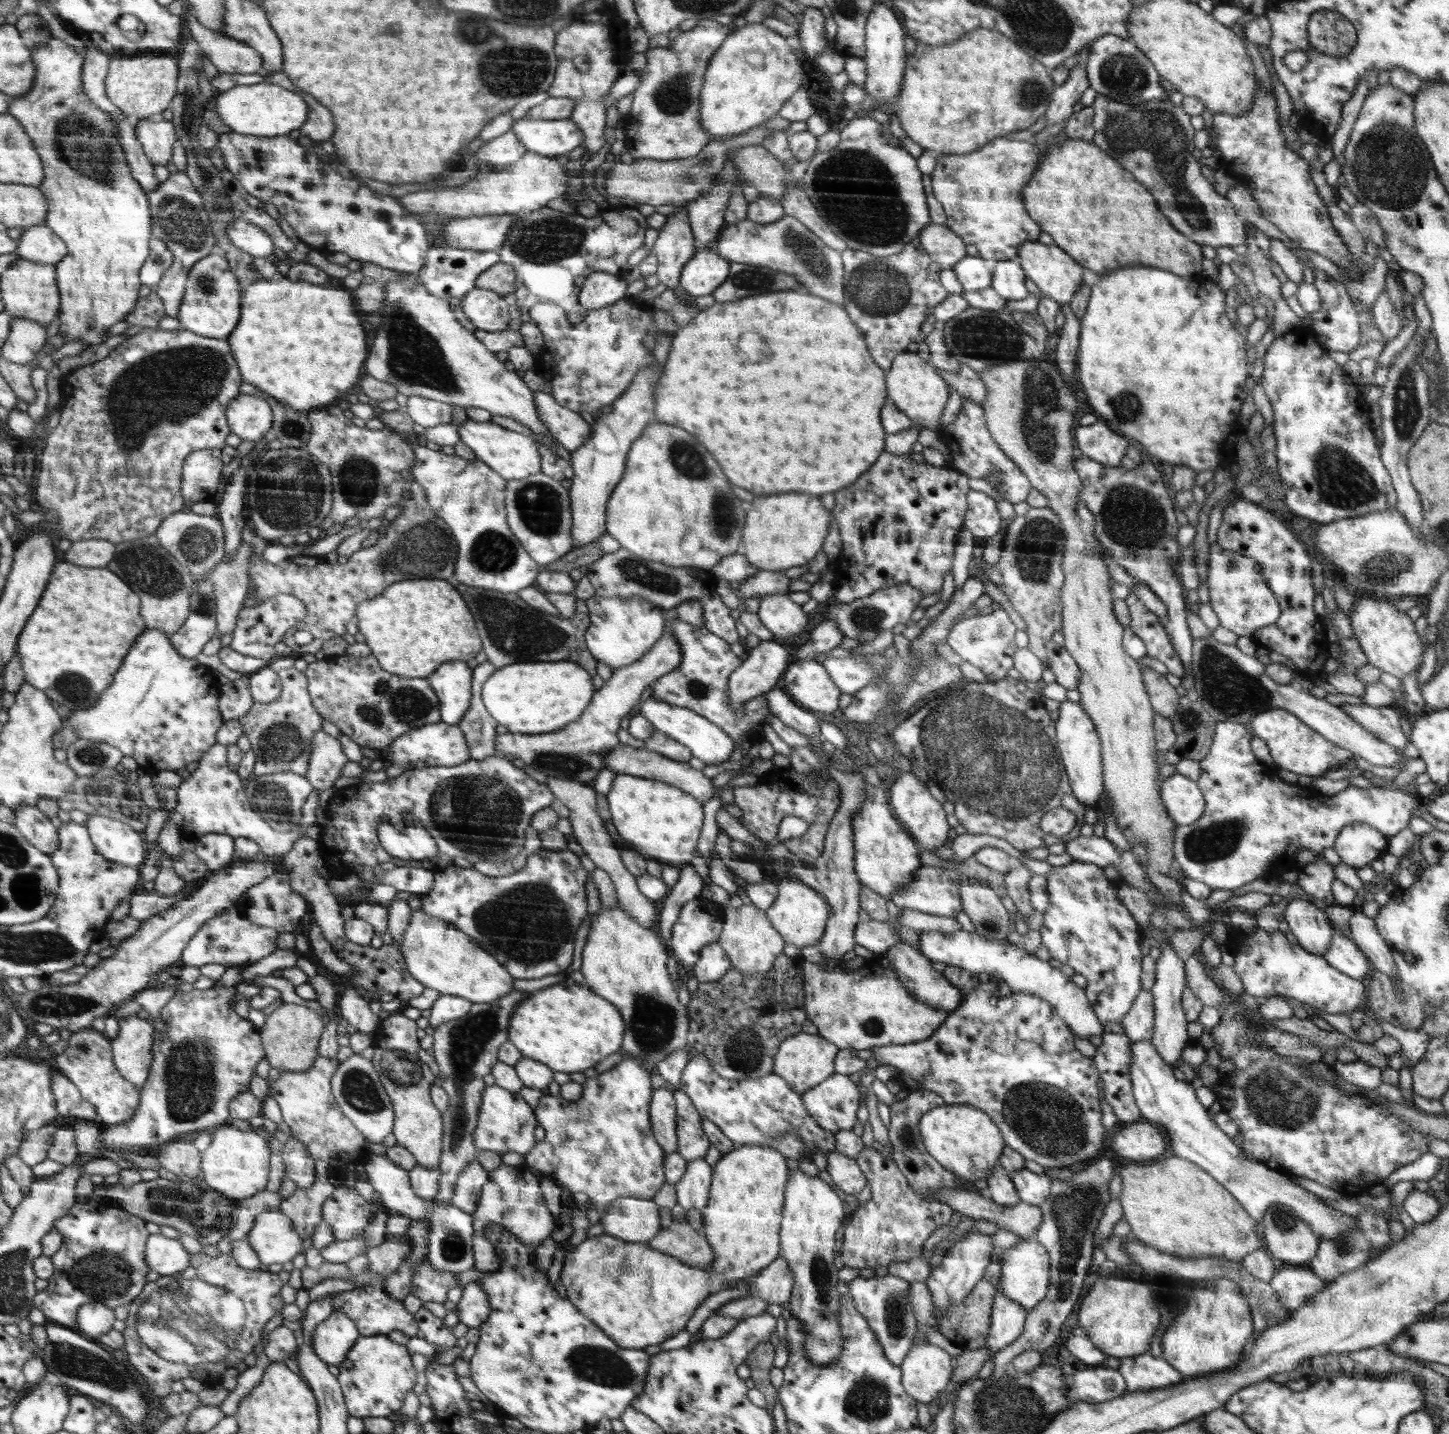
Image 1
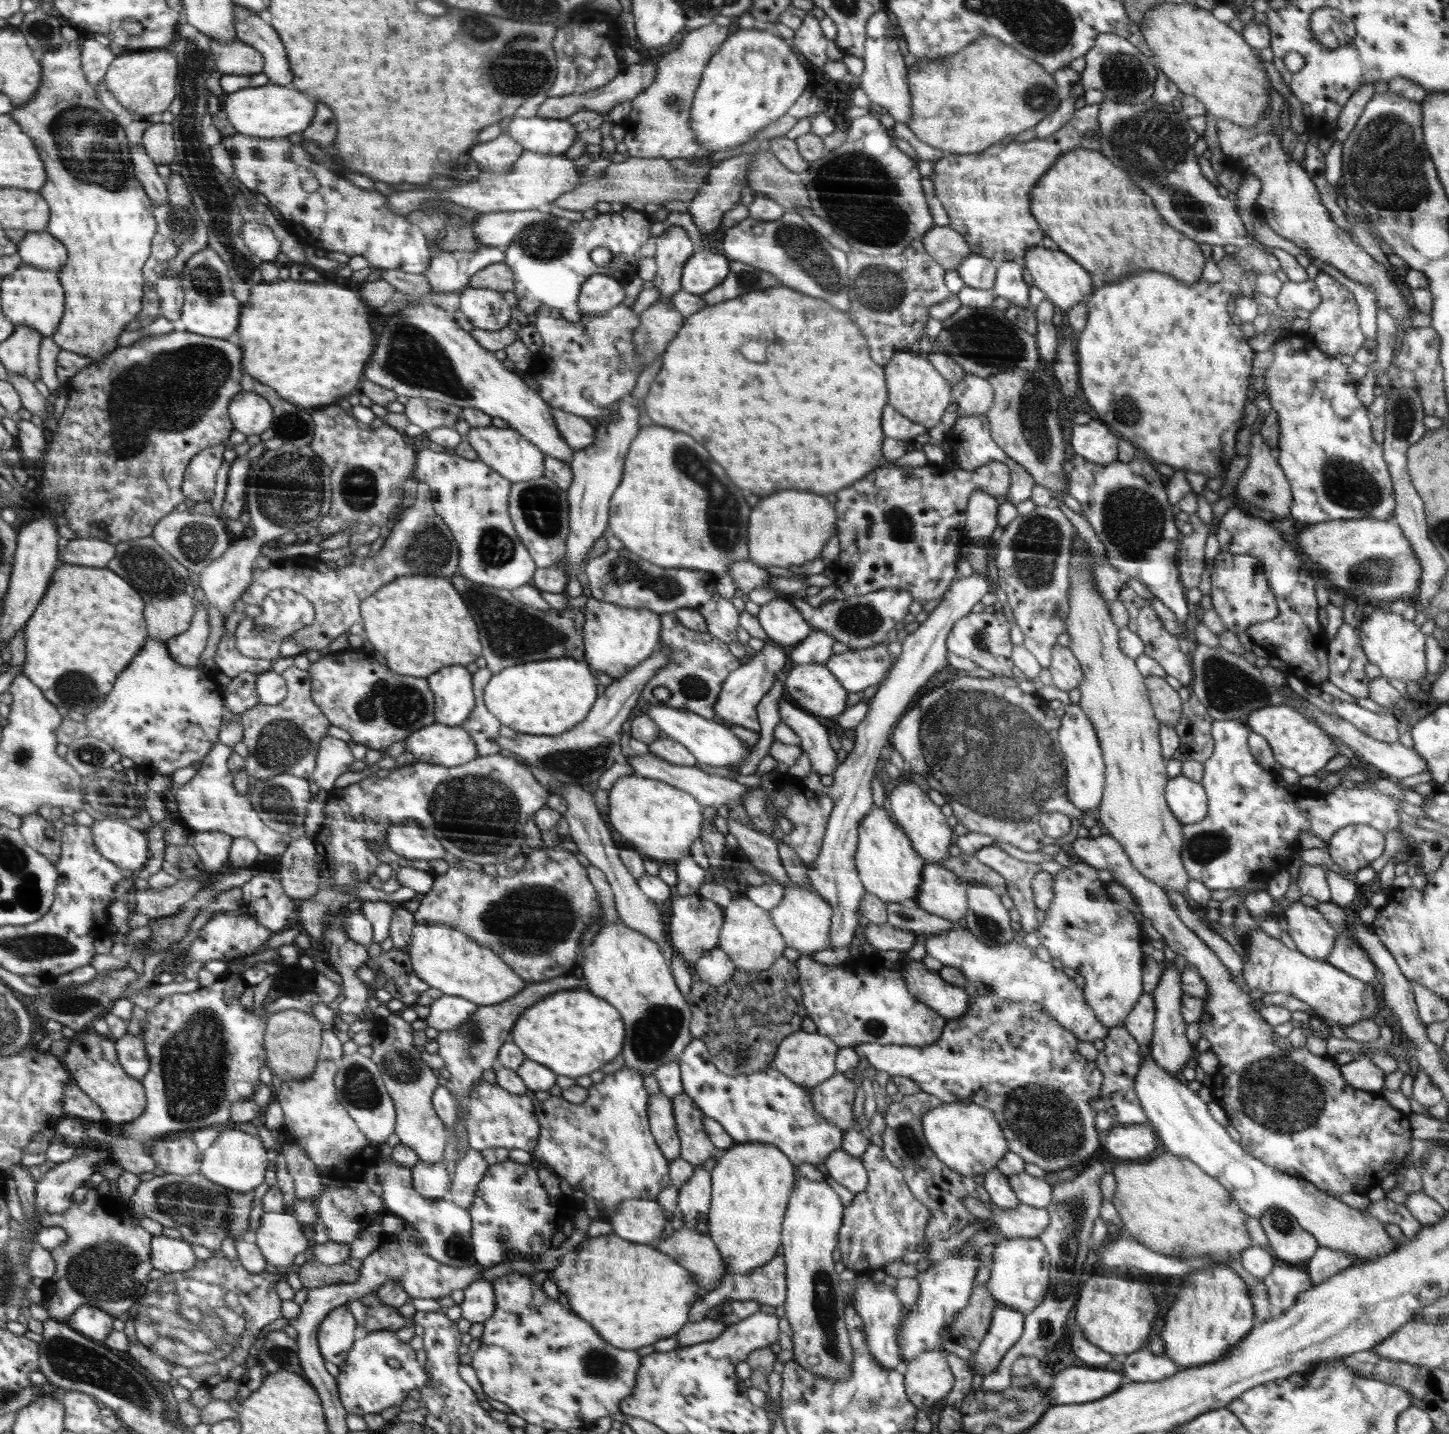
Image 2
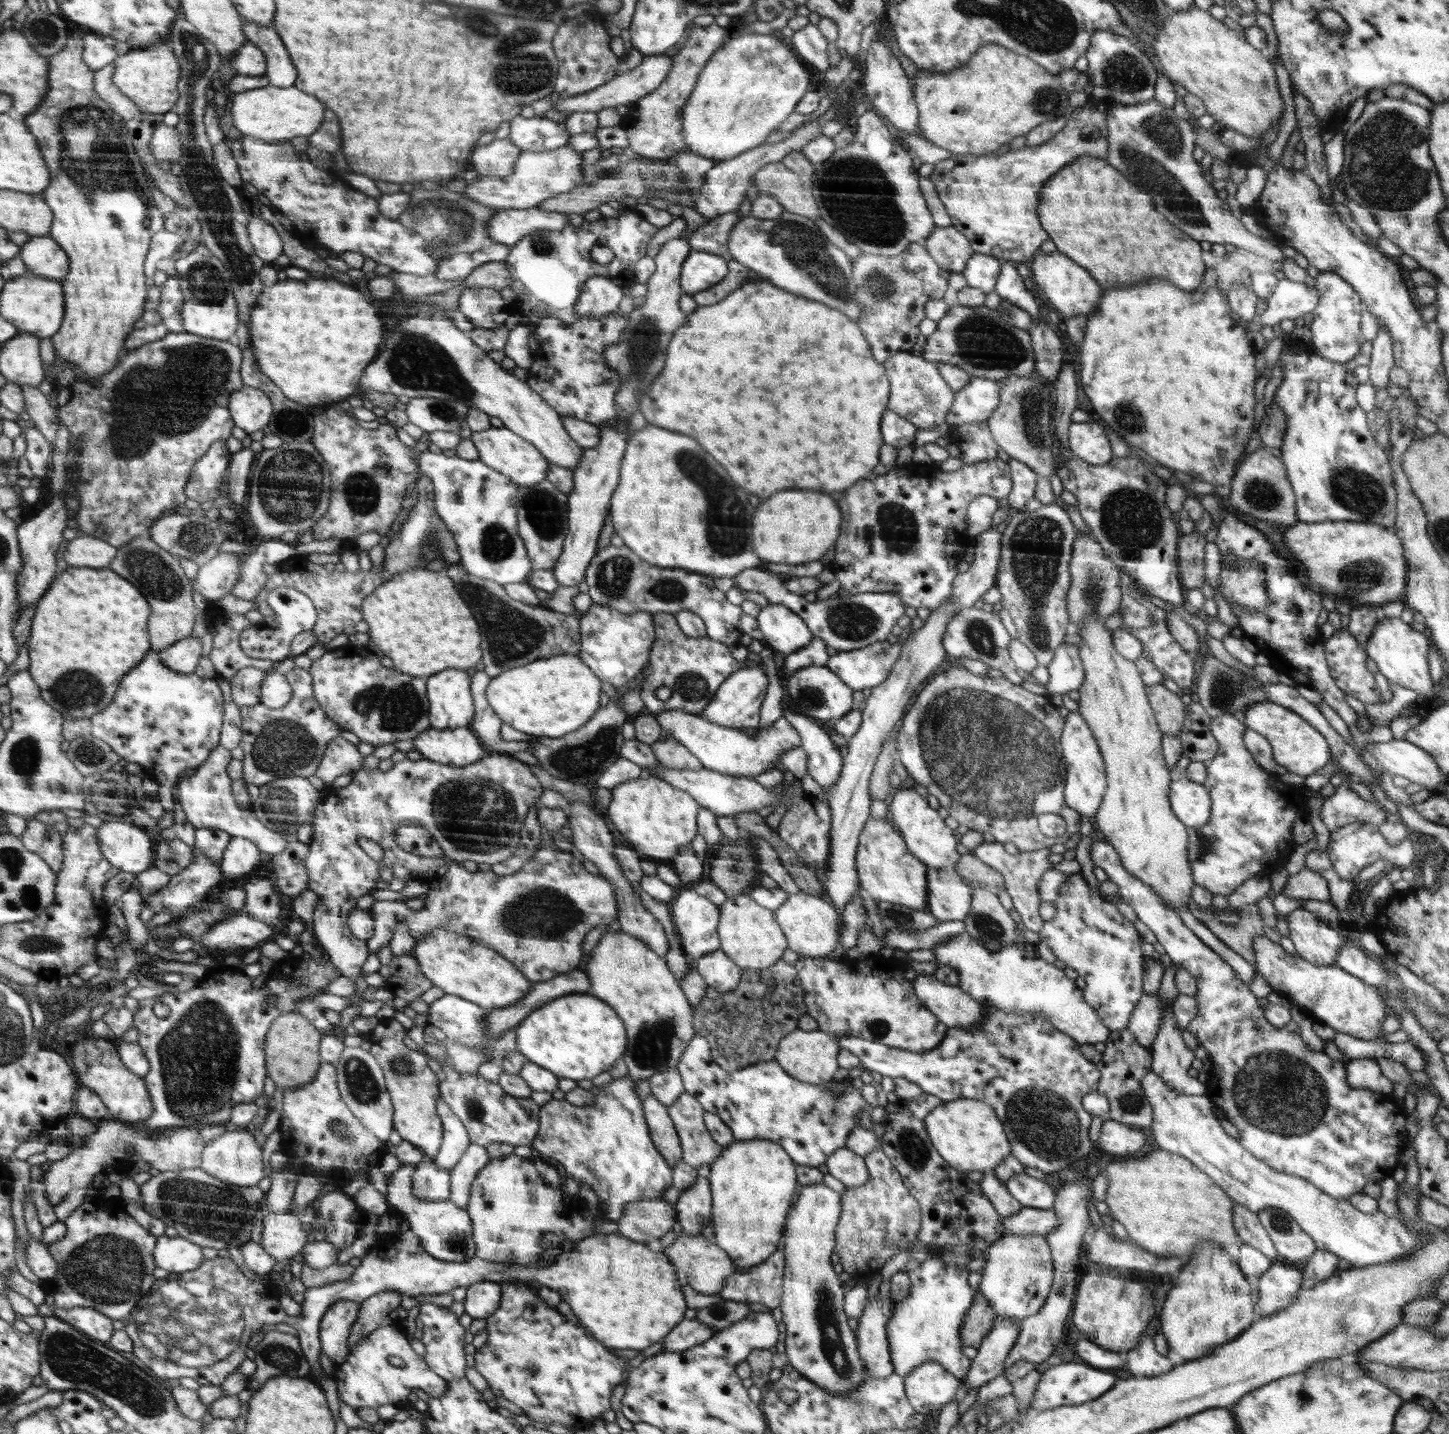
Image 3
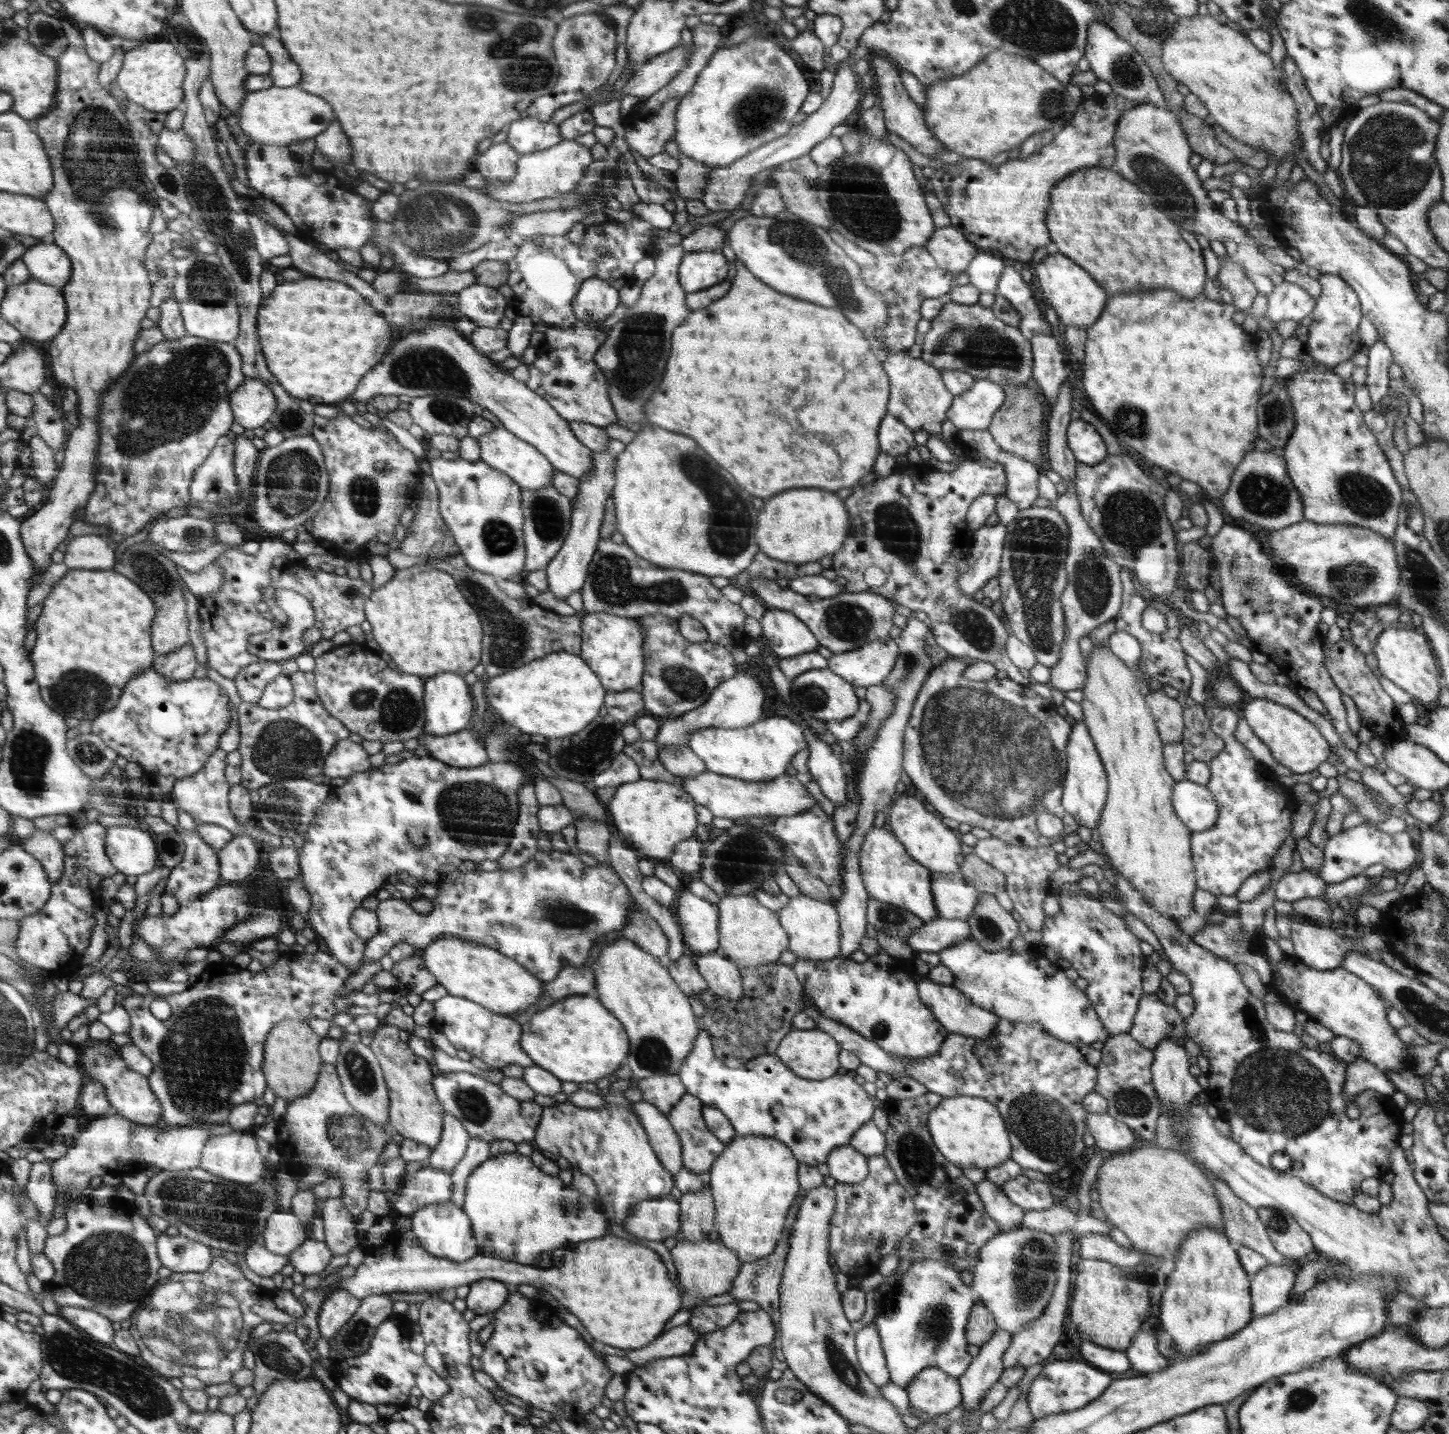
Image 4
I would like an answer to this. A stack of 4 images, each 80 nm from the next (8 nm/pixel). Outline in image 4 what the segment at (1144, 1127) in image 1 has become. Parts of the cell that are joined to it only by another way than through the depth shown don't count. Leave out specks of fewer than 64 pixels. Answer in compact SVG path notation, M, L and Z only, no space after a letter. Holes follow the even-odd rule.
M1086 1111L1085 1130L1094 1137L1094 1149L1123 1153L1142 1144L1126 1124L1114 1120L1107 1112Z

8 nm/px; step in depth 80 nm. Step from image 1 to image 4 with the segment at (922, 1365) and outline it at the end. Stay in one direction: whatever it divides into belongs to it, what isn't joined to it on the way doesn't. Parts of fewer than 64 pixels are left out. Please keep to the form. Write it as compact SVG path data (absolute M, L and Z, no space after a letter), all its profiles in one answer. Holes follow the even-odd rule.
M925 1368L917 1378L914 1379L906 1388L909 1400L913 1404L913 1408L917 1408L924 1413L925 1417L933 1417L934 1415L942 1415L948 1411L952 1411L961 1404L963 1394L961 1392L960 1380L957 1377L950 1376L940 1368Z

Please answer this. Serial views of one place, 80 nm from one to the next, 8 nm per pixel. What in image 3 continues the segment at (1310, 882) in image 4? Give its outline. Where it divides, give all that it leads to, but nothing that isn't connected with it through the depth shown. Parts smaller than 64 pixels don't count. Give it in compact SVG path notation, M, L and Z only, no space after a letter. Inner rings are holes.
M1303 867L1296 874L1289 874L1281 894L1293 899L1302 898L1319 901L1329 901L1330 897L1327 880L1321 874L1306 867Z

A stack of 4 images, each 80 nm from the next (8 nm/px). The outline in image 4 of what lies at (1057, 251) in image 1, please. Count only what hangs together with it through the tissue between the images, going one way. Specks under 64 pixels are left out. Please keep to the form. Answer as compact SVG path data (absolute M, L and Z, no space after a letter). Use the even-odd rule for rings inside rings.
M1052 250L1047 258L1037 264L1034 278L1039 280L1047 302L1054 308L1058 318L1067 328L1081 327L1087 330L1090 324L1094 324L1094 321L1098 320L1105 309L1108 299L1106 291L1098 286L1094 277L1090 276L1084 268L1060 252Z

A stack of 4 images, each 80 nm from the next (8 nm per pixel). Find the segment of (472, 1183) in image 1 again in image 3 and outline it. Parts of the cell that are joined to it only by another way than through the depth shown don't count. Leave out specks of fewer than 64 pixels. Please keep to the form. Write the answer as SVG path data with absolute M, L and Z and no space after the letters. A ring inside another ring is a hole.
M469 1144L462 1158L450 1172L449 1200L458 1208L465 1208L470 1198L470 1188L478 1172L490 1162L486 1147Z

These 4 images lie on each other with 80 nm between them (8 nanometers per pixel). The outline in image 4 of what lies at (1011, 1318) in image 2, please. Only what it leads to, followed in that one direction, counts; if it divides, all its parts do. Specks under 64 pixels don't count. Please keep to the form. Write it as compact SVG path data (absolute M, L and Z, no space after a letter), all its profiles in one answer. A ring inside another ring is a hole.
M998 1328L993 1338L980 1347L968 1370L959 1378L963 1397L961 1418L971 1418L987 1392L1001 1379L1005 1365L1003 1356L1012 1344L1013 1333Z

